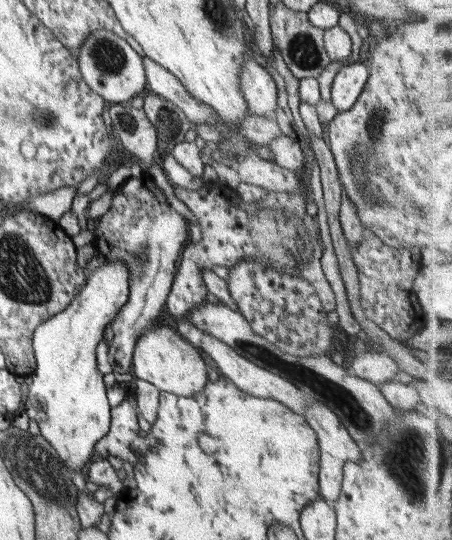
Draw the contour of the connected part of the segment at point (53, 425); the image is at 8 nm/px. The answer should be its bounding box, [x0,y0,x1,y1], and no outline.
[24,260,129,469]

